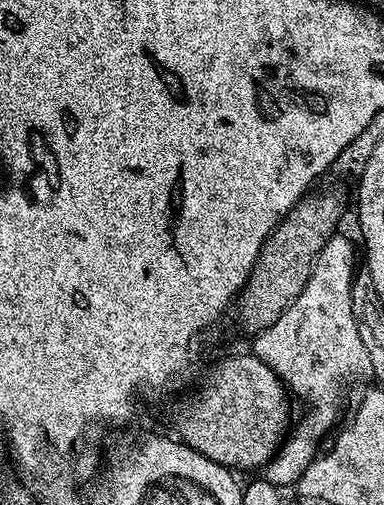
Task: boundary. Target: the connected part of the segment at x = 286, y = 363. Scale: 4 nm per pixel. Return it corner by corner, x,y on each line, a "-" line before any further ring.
334,233
330,236
323,249
319,250
315,257
310,276
307,277
306,285
302,292
293,299
293,303
282,313
277,321
269,328
256,332
257,339
251,347
252,354
263,361
277,378
285,384
290,396
298,395
305,403
313,403
305,411
305,416
301,419
301,424
297,427
297,432
286,434
283,442
278,446
276,455
265,464
263,477
271,481
271,485
282,489
292,488
303,477
307,465
311,465
319,454
321,439
320,435
324,431
334,430
333,422
337,419
337,407
333,403
321,403
325,395
329,395
337,386
341,379
348,375
353,375
357,371
357,366
362,366
365,354
363,345
359,341
359,332
355,330
355,313
351,313
351,289
353,288
353,277
355,266
353,267
353,243
342,233

